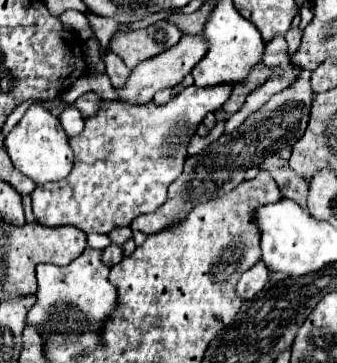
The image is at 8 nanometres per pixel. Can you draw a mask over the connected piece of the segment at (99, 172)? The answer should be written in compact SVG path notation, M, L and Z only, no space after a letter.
M189 86L173 96L167 104L127 104L127 102L105 102L101 110L85 120L85 128L79 136L69 138L69 144L75 152L75 164L69 178L61 182L47 182L33 190L33 214L39 224L45 226L77 226L85 234L109 234L115 228L129 226L133 218L141 214L151 214L167 200L167 186L177 178L187 160L187 146L197 134L197 126L209 112L221 108L231 94L231 86L211 86L197 88Z

